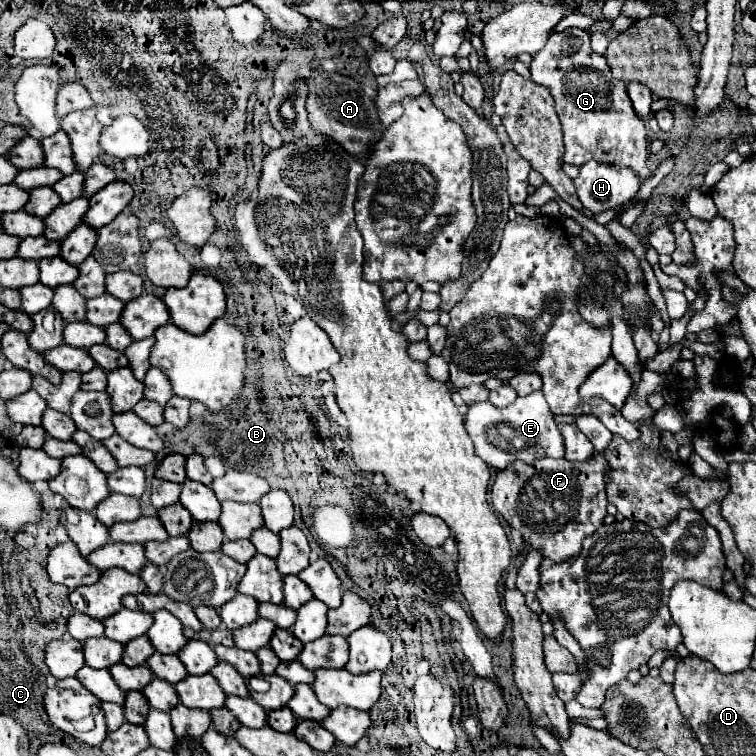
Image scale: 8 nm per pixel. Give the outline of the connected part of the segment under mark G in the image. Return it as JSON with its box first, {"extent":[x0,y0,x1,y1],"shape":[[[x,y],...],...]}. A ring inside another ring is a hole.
{"extent":[531,27,653,183],"shape":[[[569,27],[561,33],[551,33],[547,45],[533,57],[531,79],[551,89],[555,107],[563,127],[565,155],[563,161],[575,167],[595,159],[629,167],[645,183],[653,177],[647,167],[649,139],[643,119],[633,111],[627,95],[627,85],[611,75],[603,55],[589,47],[589,33],[579,27]]]}

